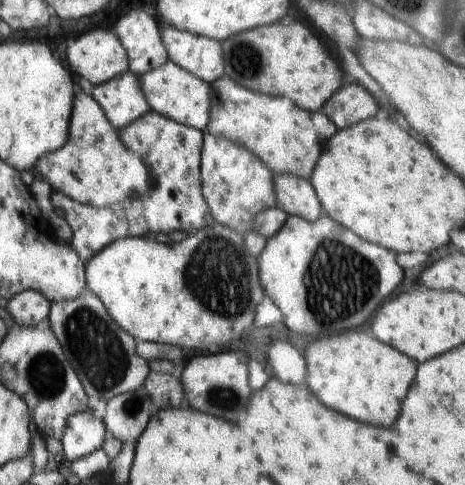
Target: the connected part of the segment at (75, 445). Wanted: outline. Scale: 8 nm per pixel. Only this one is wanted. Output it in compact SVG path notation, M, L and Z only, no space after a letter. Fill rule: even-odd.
M89 409L86 413L74 413L68 417L61 438L63 453L73 463L102 447L106 427L102 419L96 419Z

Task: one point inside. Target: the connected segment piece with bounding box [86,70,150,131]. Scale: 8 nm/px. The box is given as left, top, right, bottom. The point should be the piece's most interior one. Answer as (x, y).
(121, 98)

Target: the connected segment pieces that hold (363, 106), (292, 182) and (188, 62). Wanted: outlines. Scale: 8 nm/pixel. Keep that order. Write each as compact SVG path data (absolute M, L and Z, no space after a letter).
M343 82L343 84L344 88L340 86L338 92L334 92L334 96L330 96L322 106L322 112L328 118L332 118L337 130L354 126L360 120L372 118L378 110L376 100L359 83Z
M278 173L273 176L273 187L278 207L287 215L314 222L323 214L316 191L309 180Z
M163 25L161 39L166 47L167 60L177 64L186 72L201 78L204 82L210 84L225 74L221 41L181 31L172 25Z

